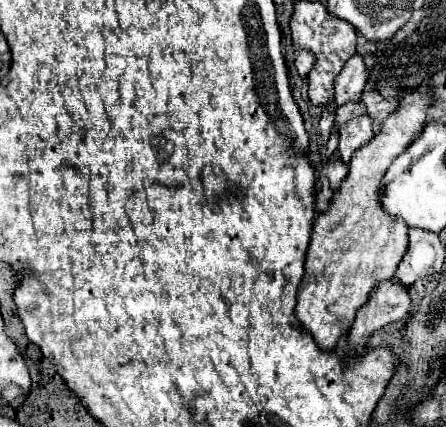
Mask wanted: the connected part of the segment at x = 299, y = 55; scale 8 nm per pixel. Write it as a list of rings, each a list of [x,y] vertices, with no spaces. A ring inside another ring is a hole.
[[[307,50],[295,52],[295,66],[297,66],[299,74],[305,76],[311,70],[311,66],[313,66],[313,54],[309,54]]]

